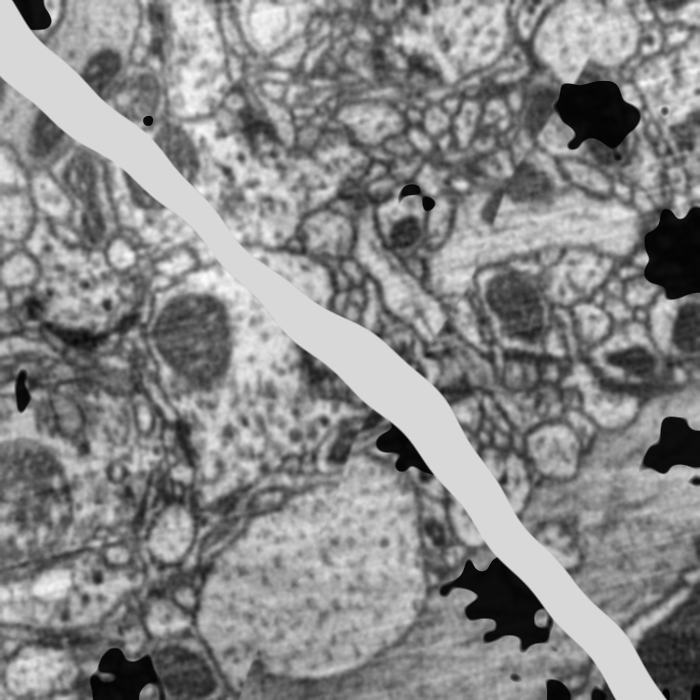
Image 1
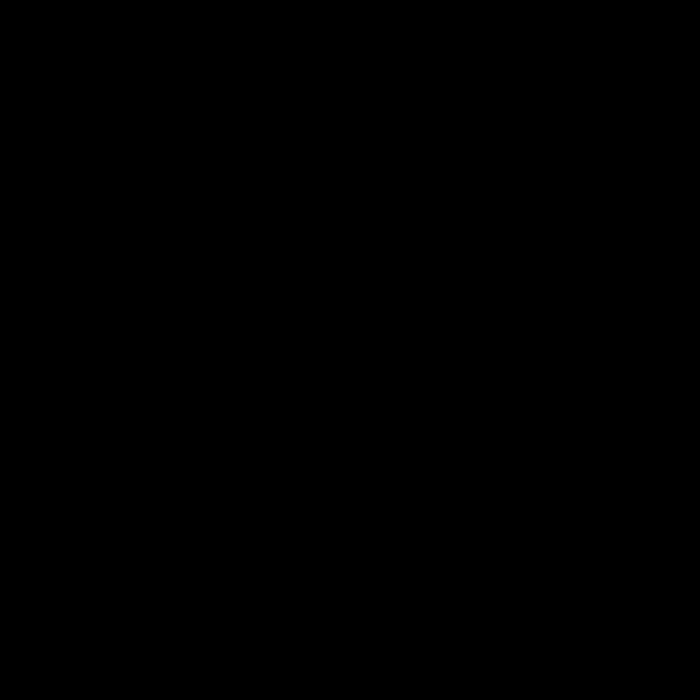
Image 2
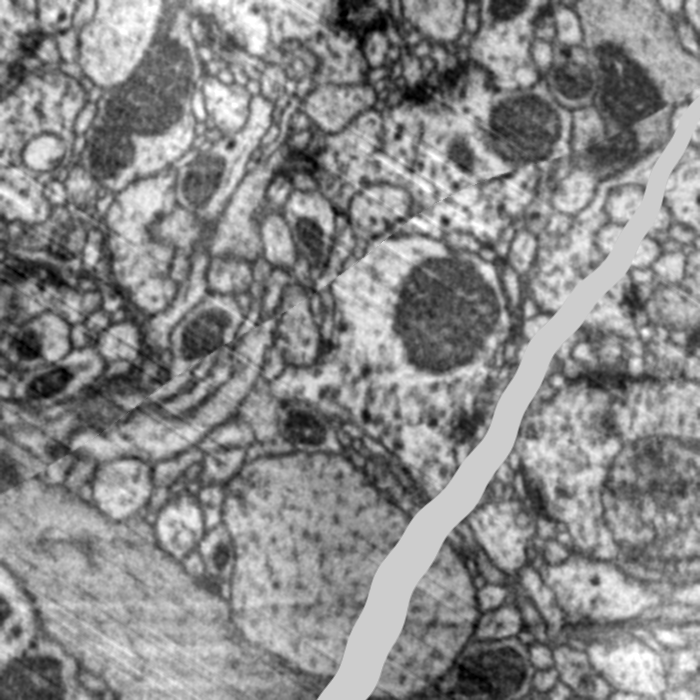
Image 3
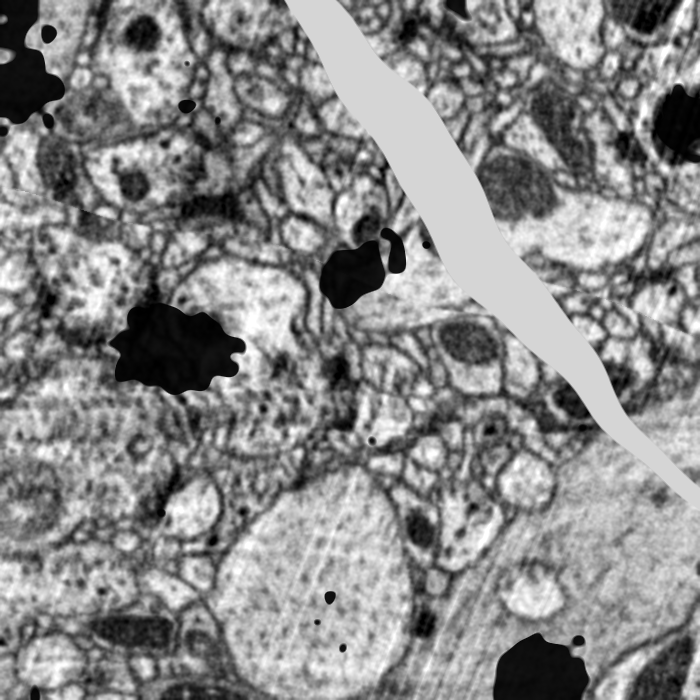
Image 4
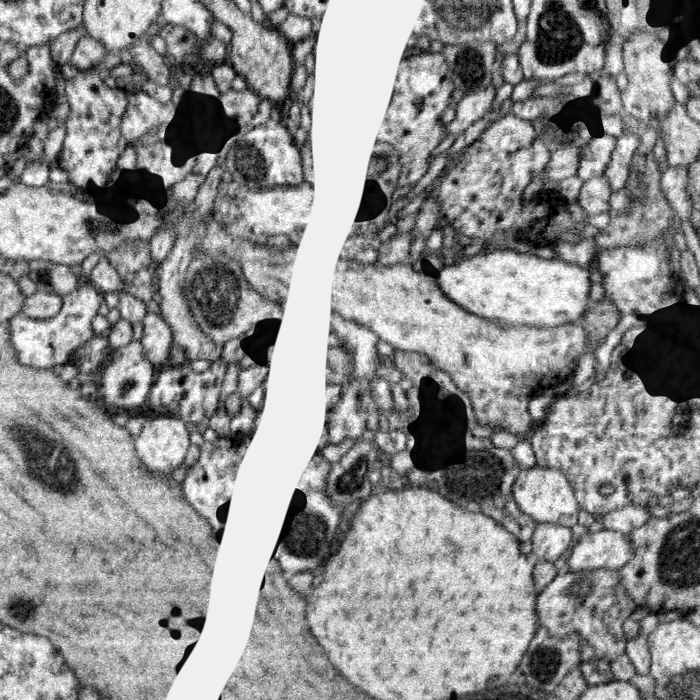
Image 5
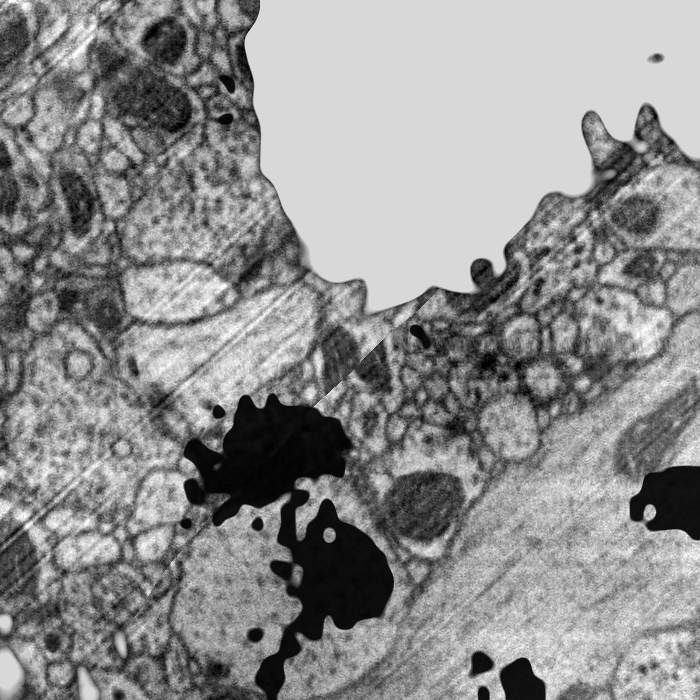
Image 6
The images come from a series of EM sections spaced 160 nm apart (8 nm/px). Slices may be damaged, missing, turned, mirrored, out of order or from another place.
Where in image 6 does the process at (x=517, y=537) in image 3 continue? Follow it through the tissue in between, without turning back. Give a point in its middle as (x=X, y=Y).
(x=166, y=497)

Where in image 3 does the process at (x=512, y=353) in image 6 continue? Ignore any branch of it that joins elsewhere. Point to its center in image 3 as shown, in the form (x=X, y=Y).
(x=120, y=340)

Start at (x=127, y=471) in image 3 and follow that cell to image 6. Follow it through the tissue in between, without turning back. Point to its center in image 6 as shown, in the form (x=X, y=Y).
(x=509, y=424)

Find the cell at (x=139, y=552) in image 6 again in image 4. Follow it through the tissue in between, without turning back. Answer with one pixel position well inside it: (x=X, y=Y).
(x=198, y=570)

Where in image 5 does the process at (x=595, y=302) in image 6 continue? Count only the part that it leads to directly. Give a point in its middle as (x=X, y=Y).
(x=43, y=344)

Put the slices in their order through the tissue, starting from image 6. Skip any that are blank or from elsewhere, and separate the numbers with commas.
6, 5, 4, 1, 3

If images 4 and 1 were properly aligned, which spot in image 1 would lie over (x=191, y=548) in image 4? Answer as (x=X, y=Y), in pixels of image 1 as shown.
(x=163, y=565)

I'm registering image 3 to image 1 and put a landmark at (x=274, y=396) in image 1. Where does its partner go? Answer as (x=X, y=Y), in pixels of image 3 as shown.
(x=369, y=365)

